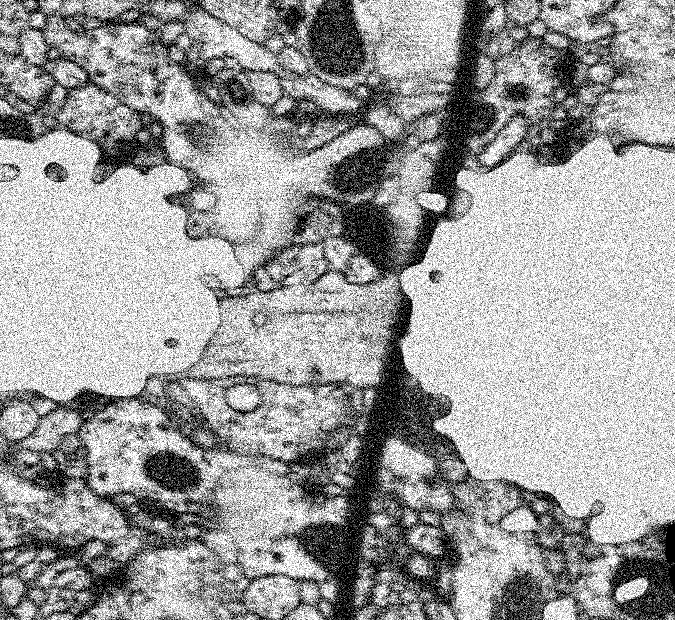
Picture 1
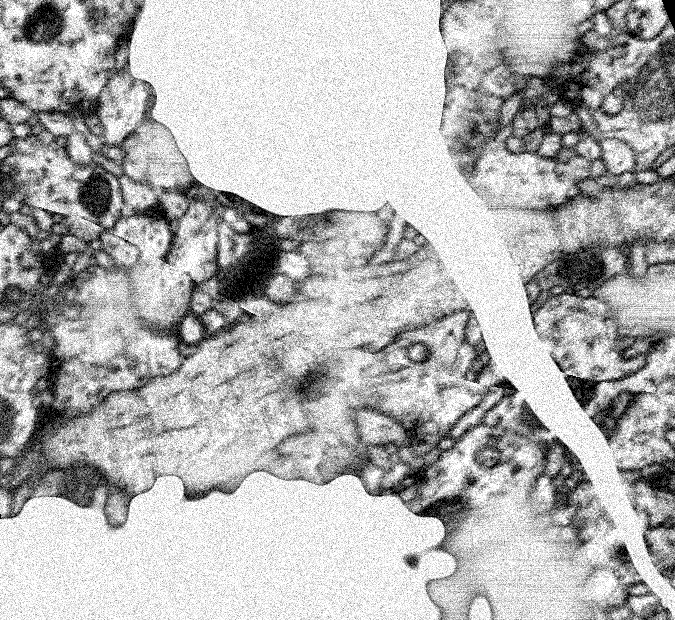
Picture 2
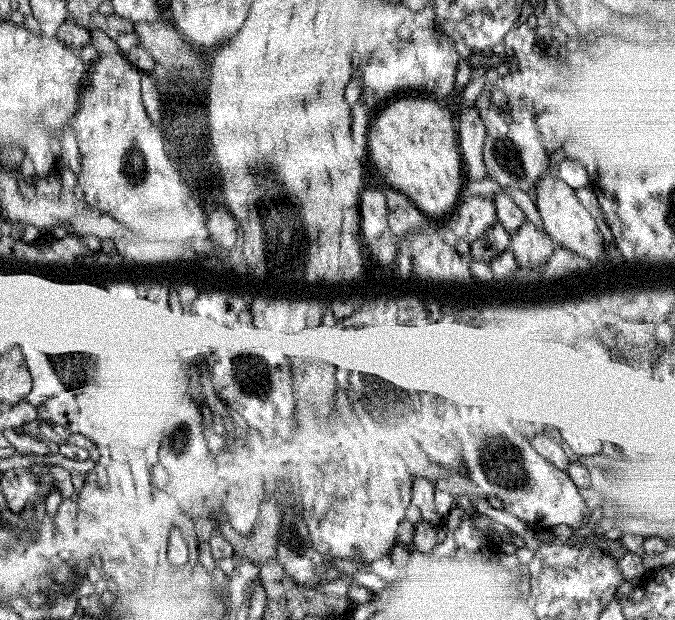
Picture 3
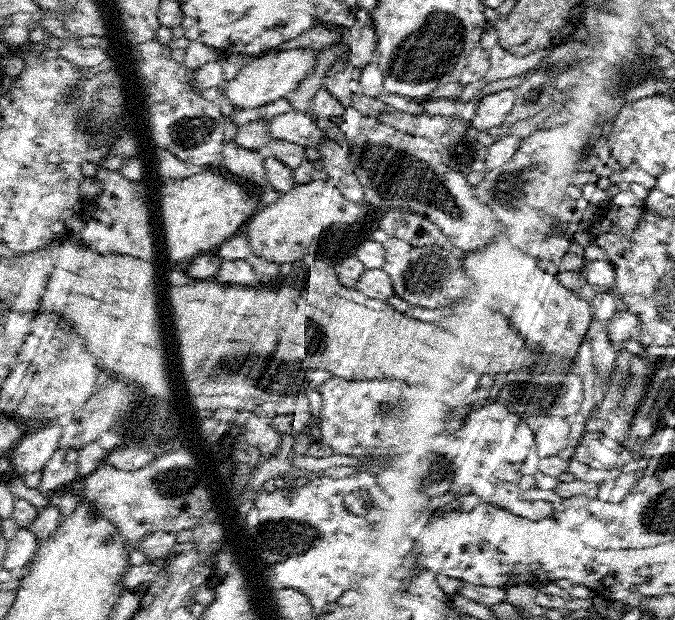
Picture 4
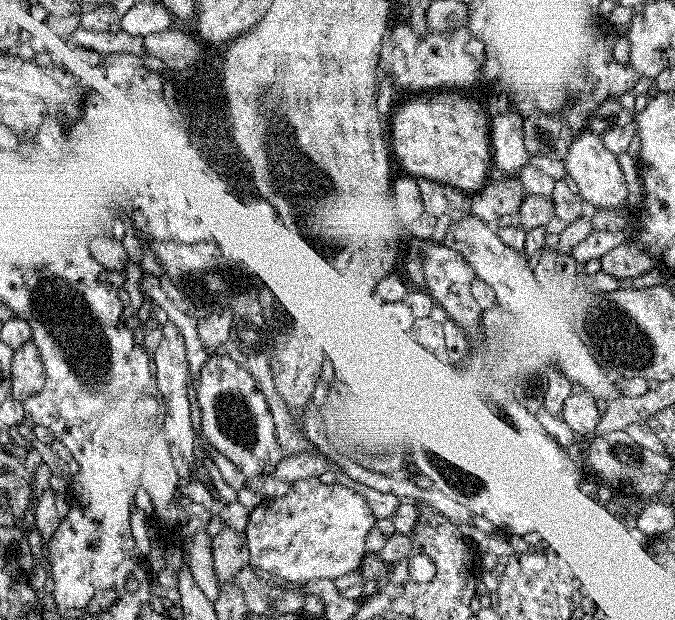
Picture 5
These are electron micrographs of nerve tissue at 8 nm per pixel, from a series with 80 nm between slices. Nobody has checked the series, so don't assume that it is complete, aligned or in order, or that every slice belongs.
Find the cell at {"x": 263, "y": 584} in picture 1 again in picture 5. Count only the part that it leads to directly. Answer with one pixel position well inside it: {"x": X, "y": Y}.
{"x": 27, "y": 378}

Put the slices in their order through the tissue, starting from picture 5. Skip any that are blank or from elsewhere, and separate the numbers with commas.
5, 3, 4, 2, 1

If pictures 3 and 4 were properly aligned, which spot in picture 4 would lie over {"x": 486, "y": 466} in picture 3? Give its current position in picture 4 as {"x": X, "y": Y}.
{"x": 510, "y": 213}

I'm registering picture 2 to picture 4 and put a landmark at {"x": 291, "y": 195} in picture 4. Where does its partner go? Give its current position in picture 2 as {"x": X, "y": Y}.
{"x": 185, "y": 215}

